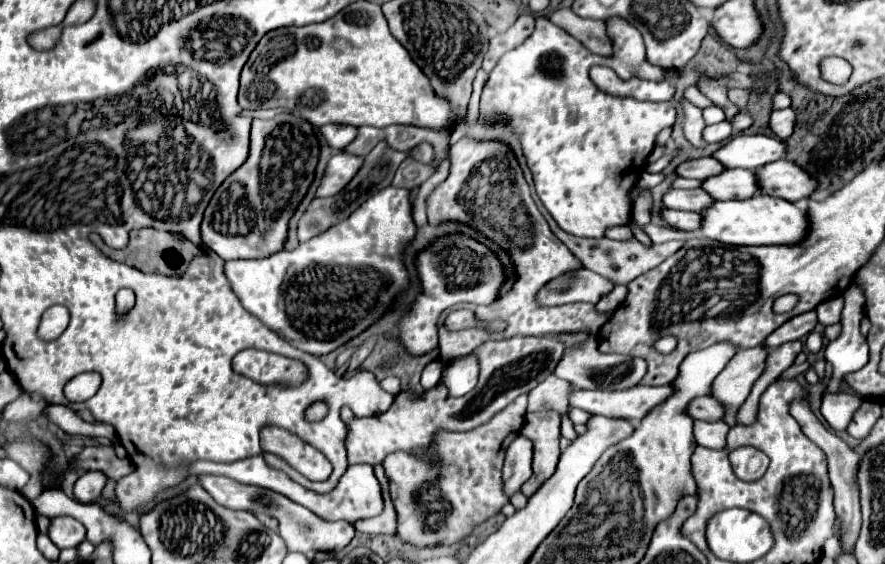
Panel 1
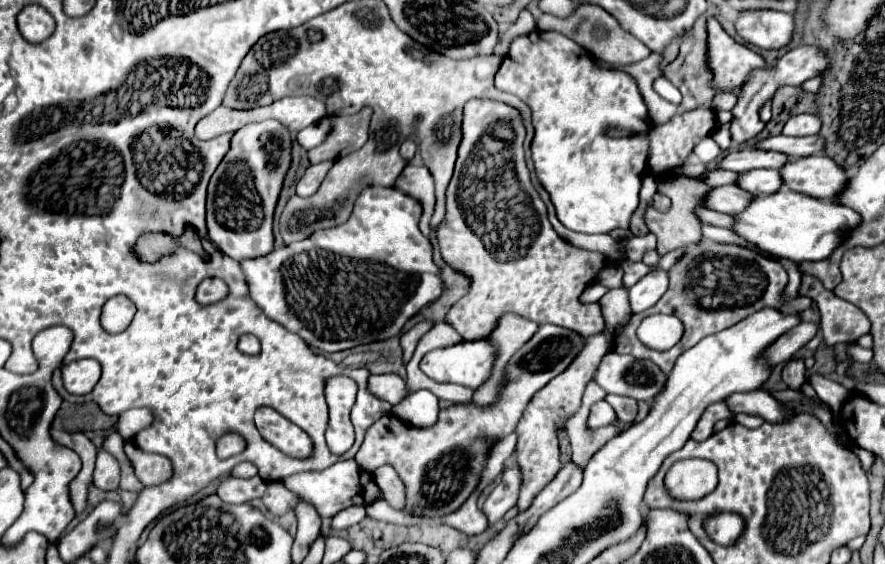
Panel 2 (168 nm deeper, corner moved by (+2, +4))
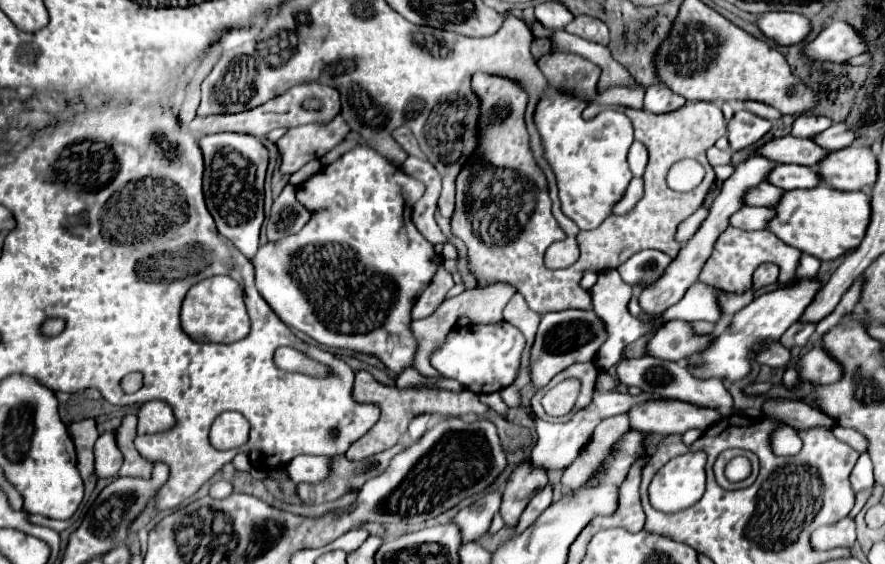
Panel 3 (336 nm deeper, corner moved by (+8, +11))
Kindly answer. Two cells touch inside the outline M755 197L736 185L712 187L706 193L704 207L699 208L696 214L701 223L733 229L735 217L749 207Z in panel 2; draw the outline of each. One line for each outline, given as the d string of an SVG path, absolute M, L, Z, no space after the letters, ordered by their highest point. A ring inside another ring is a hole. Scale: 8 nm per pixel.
M726 185L712 187L704 200L704 207L710 210L738 216L739 213L749 207L750 202L756 196L750 195L744 188L738 188L736 185Z
M706 207L699 208L696 214L698 214L698 219L701 219L701 223L711 224L719 228L733 229L735 217L730 216L730 214L710 210Z

